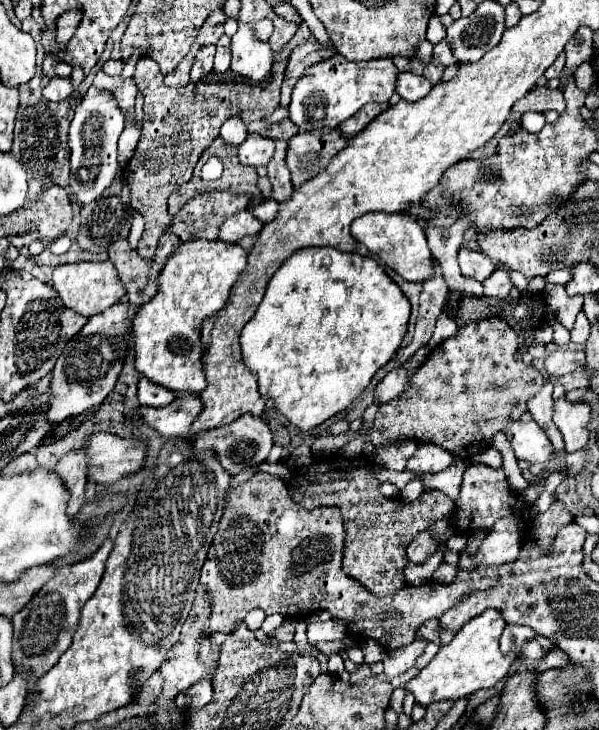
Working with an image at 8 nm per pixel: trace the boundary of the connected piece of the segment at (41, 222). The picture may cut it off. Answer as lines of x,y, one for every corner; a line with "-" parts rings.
51,184
45,188
37,200
29,206
29,218
31,228
37,228
43,238
55,240
59,238
73,220
73,210
69,202
69,194
65,188

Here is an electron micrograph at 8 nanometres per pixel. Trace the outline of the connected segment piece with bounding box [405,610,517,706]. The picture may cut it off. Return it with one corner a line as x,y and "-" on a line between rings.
487,610
481,616
469,620
457,636
447,644
441,646
437,656
419,672
417,678
413,678
407,684
407,692
415,694
417,704
431,704
439,700
459,700
467,698
469,694
481,690
481,688
493,688
499,680
503,680
515,662
515,652
503,654
499,650
499,638
503,634
503,628
507,622
497,610

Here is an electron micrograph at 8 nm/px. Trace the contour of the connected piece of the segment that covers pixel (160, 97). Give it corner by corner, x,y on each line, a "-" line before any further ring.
305,22
299,24
295,38
289,42
289,48
281,52
281,60
275,56
273,74
265,84
187,84
183,88
169,88
163,84
163,74
155,60
139,58
135,66
133,80
137,90
143,94
143,136
135,150
135,156
125,166
123,176
131,186
131,206
145,218
143,235
139,241
139,256
143,260
151,260
157,250
159,238
171,226
171,216
167,212
169,194
181,184
189,182
193,176
193,168
203,154
203,150
219,136
221,124
231,116
245,118
245,124
269,116
279,106
279,90
285,72
285,60
295,46
311,38
311,30

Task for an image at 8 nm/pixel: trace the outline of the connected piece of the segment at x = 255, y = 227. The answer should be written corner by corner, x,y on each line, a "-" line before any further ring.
243,210
243,212
237,212
235,216
231,216
231,218
227,218
223,222
219,240
235,244
235,242
239,242
245,236
255,236
261,228
263,228
261,220
257,220
251,212

